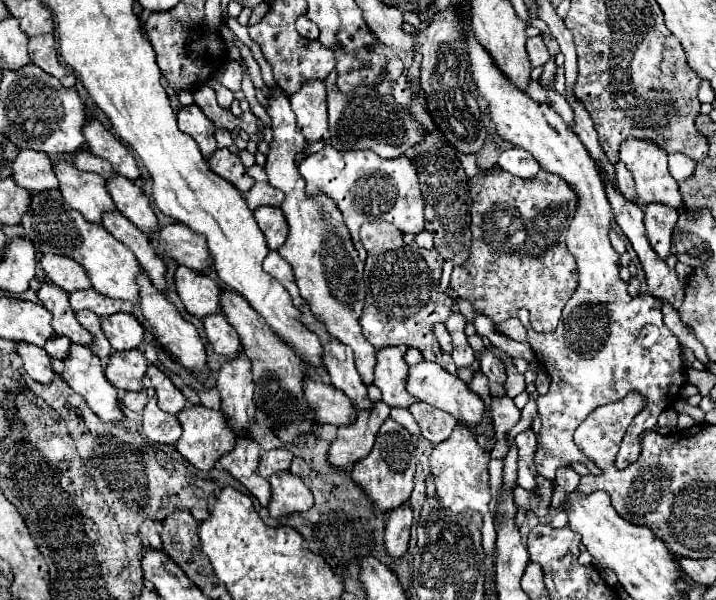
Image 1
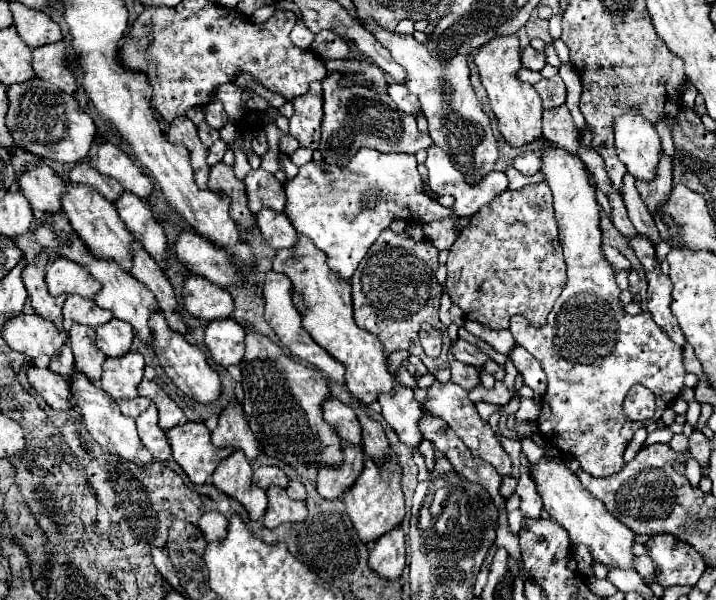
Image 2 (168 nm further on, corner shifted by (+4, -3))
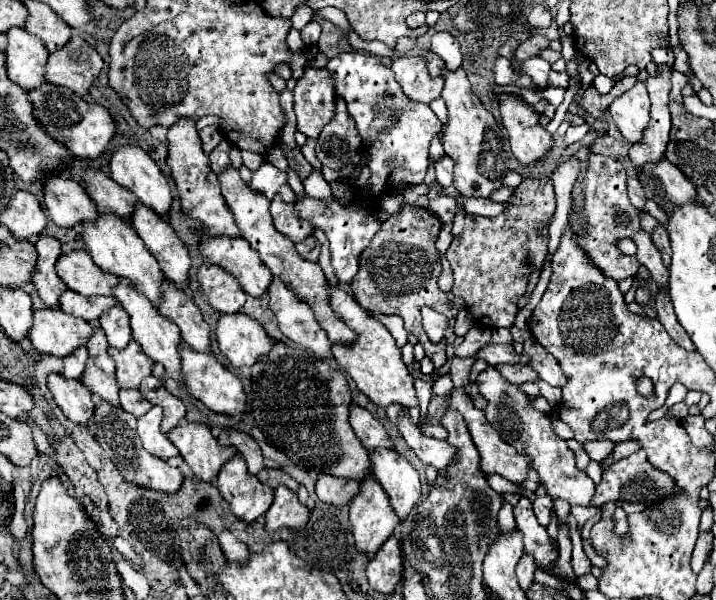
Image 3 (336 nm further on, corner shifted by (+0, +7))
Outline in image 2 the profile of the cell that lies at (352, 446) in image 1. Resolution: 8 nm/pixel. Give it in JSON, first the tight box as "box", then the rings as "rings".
{"box":[317,446,363,500],"rings":[[[345,446],[343,448],[345,462],[339,468],[321,468],[317,474],[317,492],[321,498],[333,500],[343,498],[345,490],[349,490],[359,474],[363,472],[363,448],[361,446]]]}

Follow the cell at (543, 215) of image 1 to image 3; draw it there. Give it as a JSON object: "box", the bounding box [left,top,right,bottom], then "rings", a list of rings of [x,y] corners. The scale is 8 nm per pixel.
{"box":[445,178,555,330],"rings":[[[525,178],[513,190],[505,210],[495,218],[465,214],[465,228],[451,242],[445,256],[455,276],[451,294],[465,300],[467,312],[479,326],[493,330],[513,326],[517,302],[527,292],[529,276],[545,268],[553,214],[555,192],[551,178]]]}

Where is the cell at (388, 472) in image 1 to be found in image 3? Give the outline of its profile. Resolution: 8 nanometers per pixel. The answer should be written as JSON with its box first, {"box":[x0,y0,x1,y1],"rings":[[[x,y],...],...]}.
{"box":[349,476,401,554],"rings":[[[373,476],[365,478],[359,494],[349,502],[349,520],[357,550],[365,554],[375,554],[401,522],[389,504],[387,492]]]}

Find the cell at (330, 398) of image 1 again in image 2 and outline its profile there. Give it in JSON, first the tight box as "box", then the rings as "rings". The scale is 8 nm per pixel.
{"box":[323,398,363,446],"rings":[[[329,398],[323,404],[323,418],[337,430],[337,434],[343,438],[343,442],[351,446],[361,446],[363,436],[361,436],[361,424],[357,420],[357,414],[353,408],[345,406],[337,398]]]}

